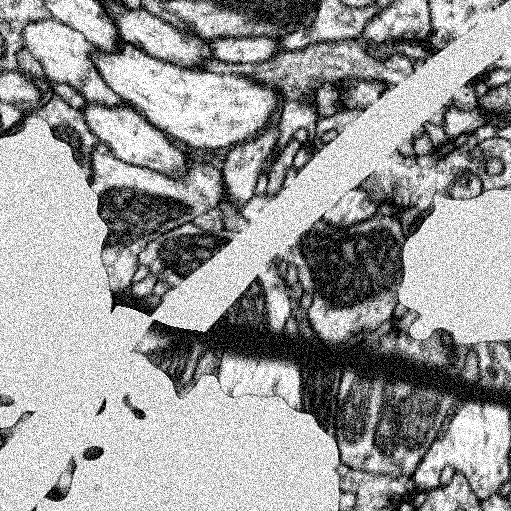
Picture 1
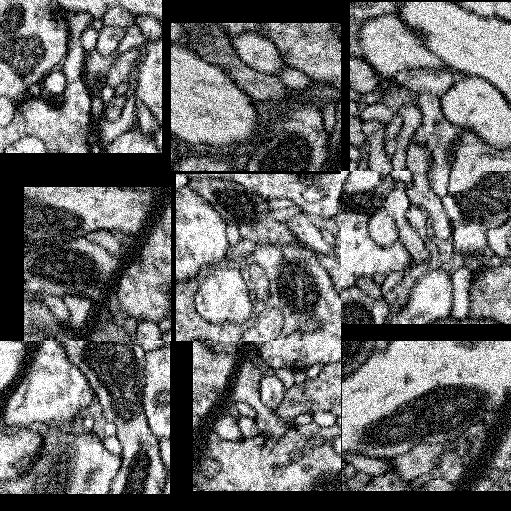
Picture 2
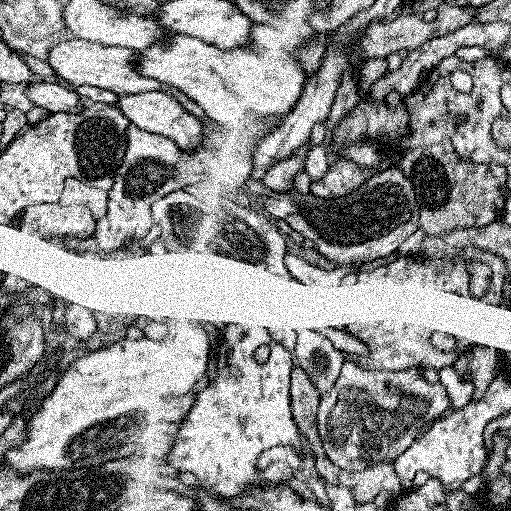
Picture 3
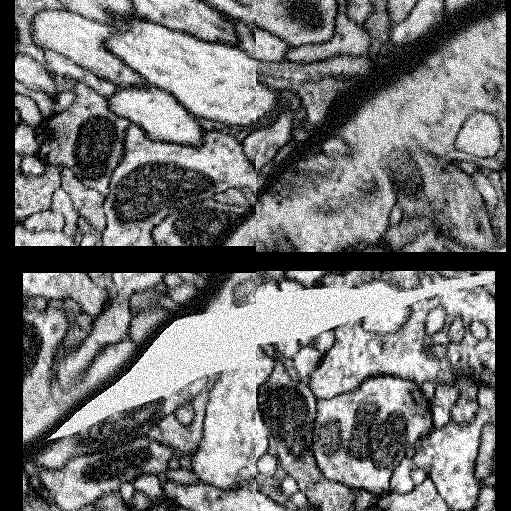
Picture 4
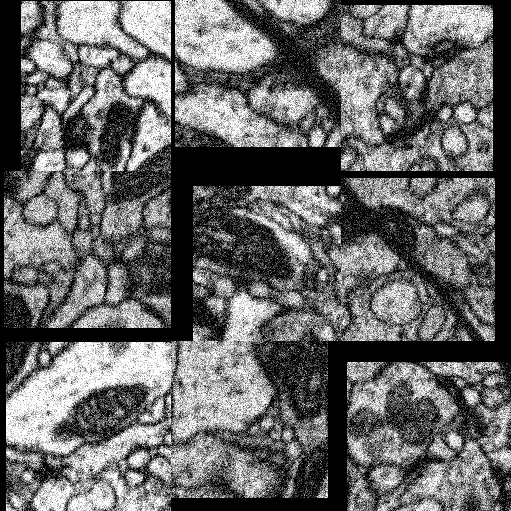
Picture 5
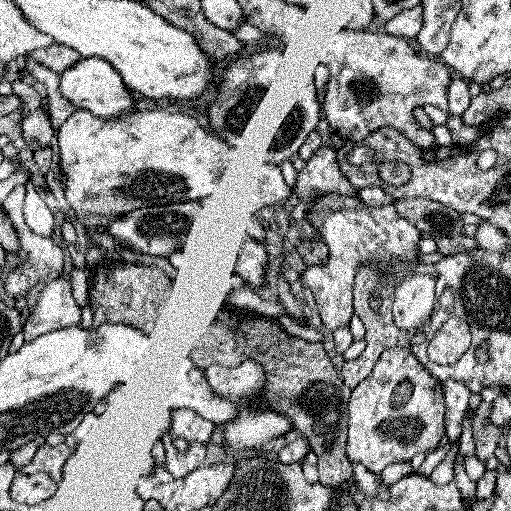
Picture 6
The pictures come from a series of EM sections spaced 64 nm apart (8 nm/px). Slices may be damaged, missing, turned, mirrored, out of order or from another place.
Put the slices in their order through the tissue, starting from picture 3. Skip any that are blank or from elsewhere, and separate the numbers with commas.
3, 1, 4, 5, 2, 6

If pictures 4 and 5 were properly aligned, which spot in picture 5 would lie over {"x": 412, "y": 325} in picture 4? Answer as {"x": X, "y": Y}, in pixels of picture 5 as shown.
{"x": 416, "y": 317}

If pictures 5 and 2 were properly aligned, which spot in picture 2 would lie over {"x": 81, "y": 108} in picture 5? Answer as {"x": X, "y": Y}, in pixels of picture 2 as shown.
{"x": 405, "y": 134}

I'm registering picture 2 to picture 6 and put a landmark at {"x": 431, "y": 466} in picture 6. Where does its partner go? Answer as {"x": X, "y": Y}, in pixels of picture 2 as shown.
{"x": 51, "y": 91}

